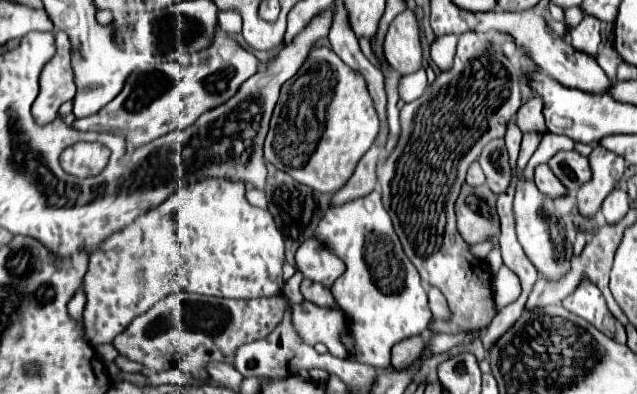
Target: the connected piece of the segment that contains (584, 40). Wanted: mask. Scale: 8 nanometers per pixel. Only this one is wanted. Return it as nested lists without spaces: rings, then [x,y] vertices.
[[[583,18],[579,22],[579,26],[575,26],[571,30],[571,44],[575,50],[595,58],[597,56],[597,48],[601,44],[601,22],[597,18]]]

